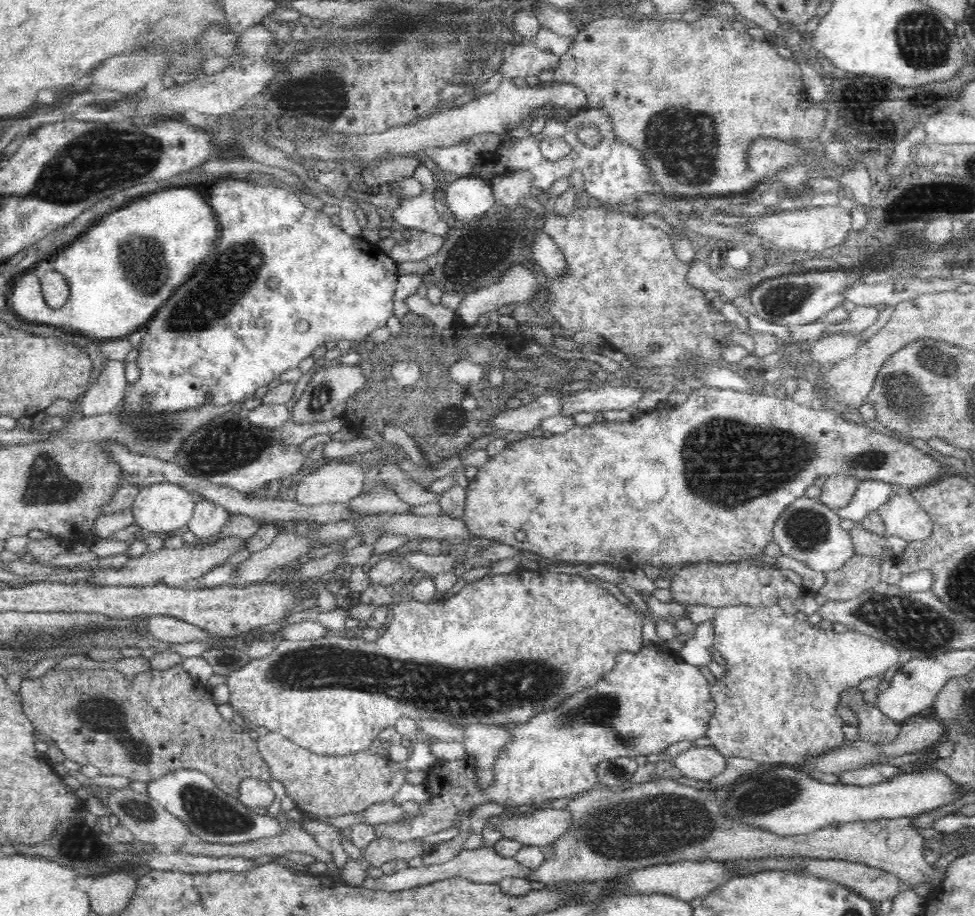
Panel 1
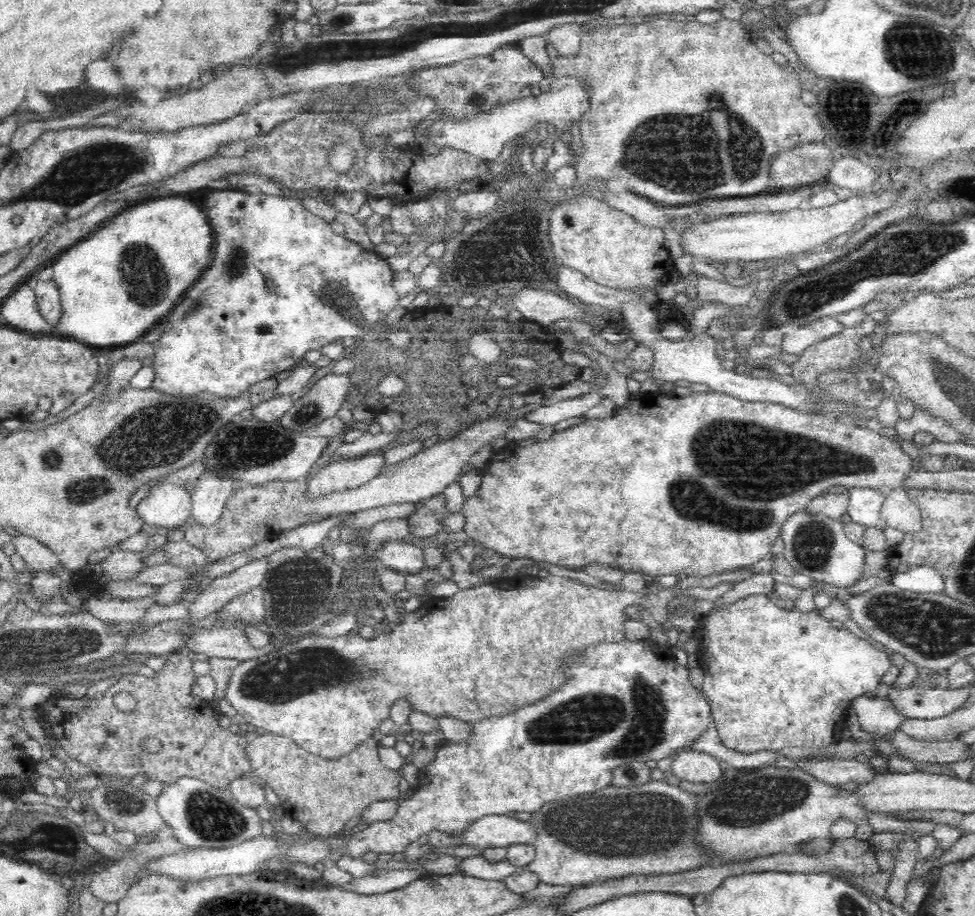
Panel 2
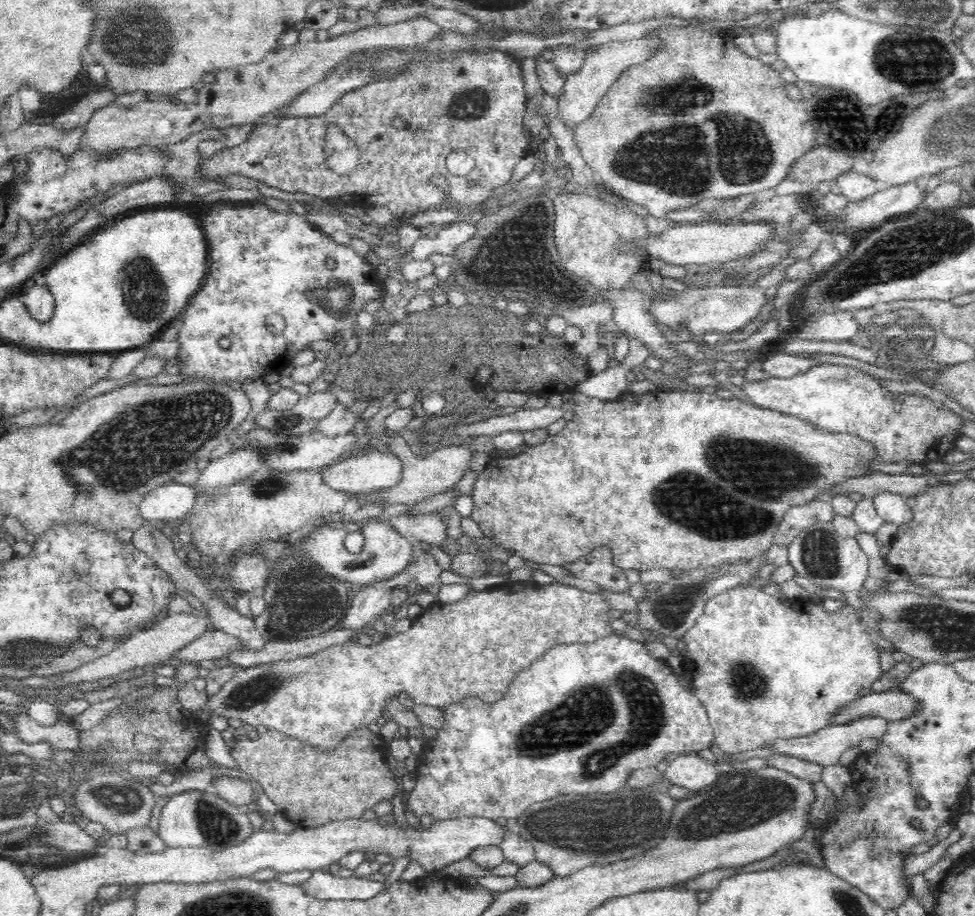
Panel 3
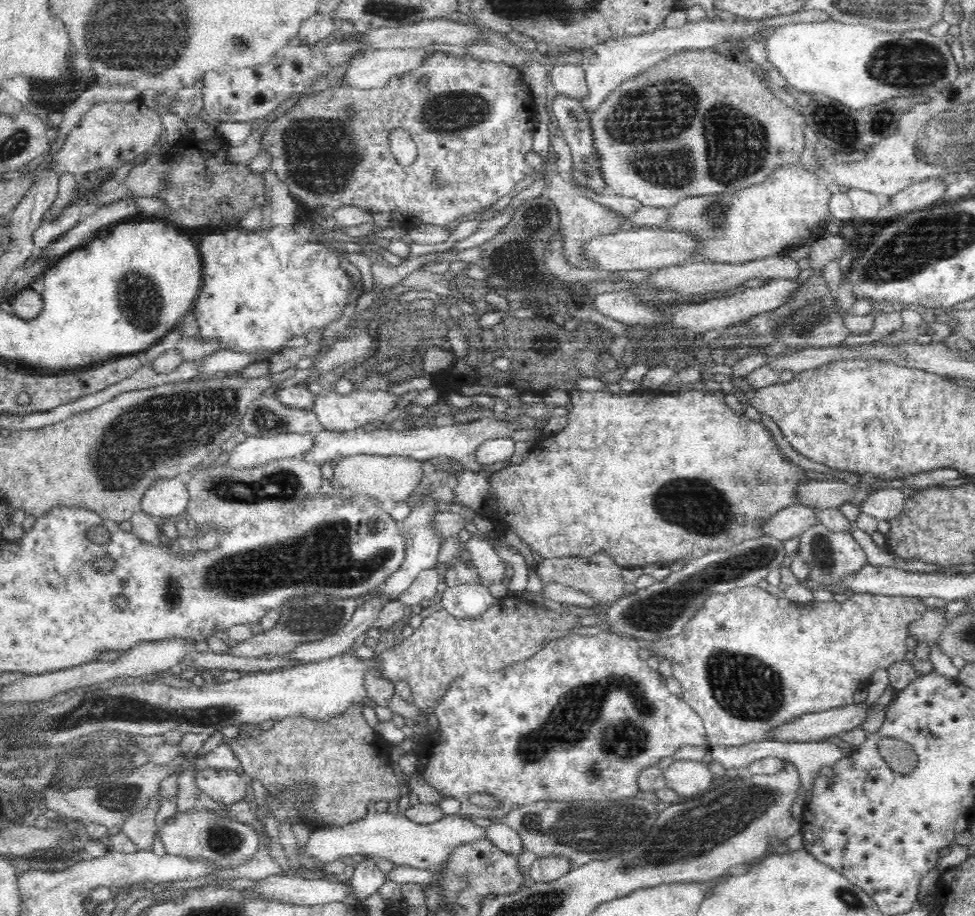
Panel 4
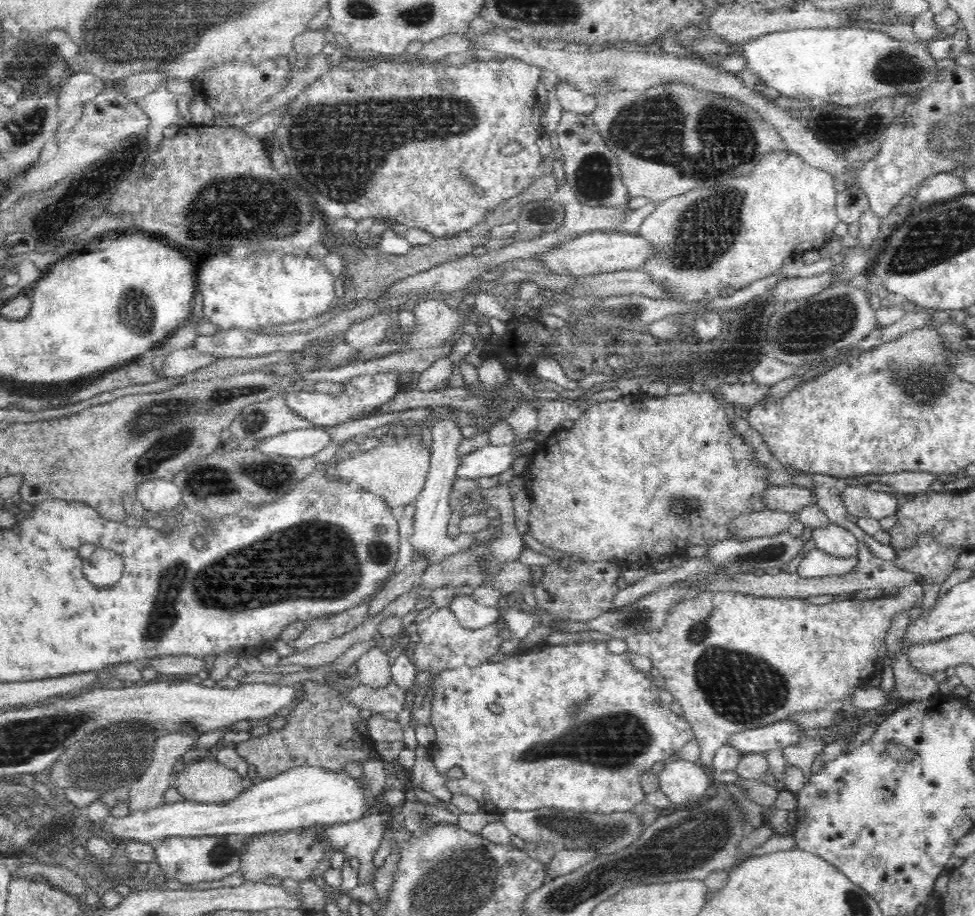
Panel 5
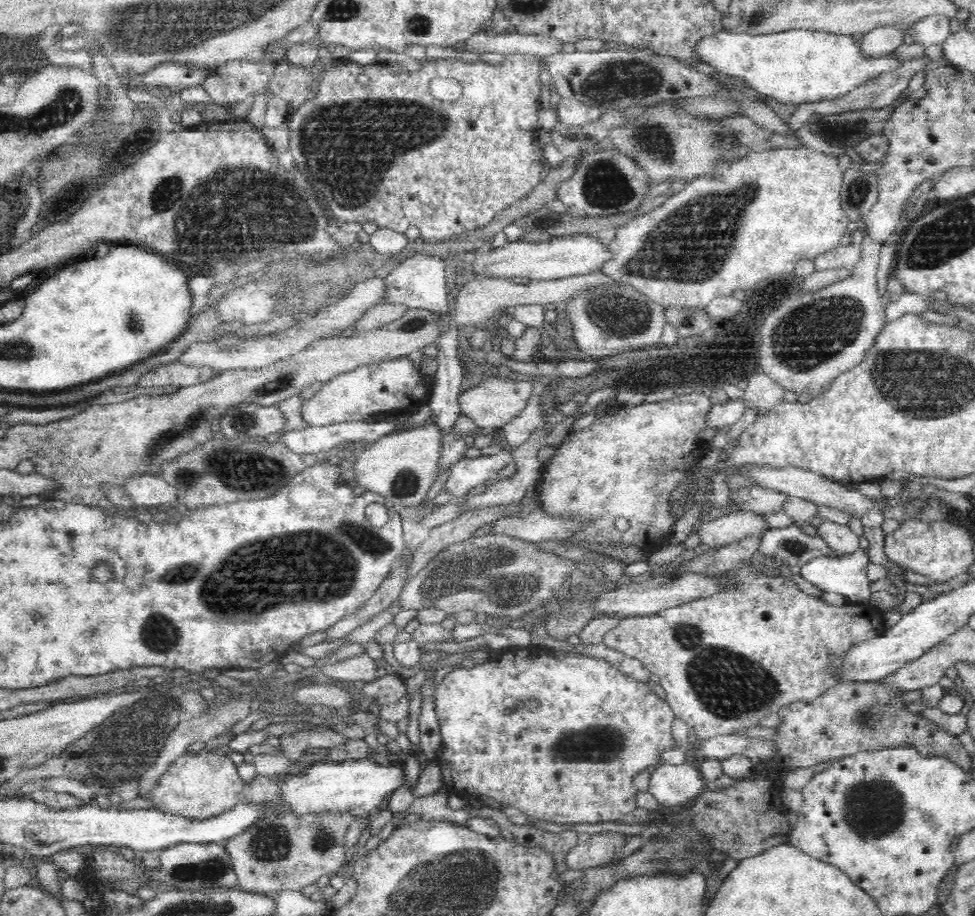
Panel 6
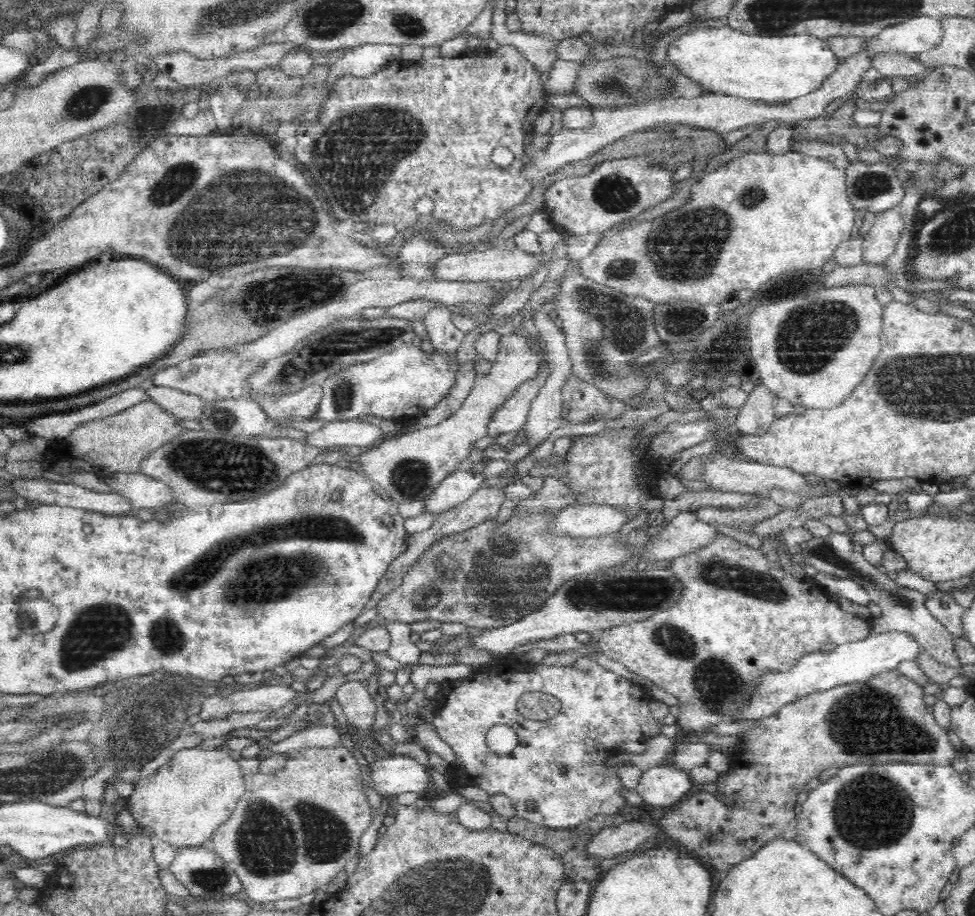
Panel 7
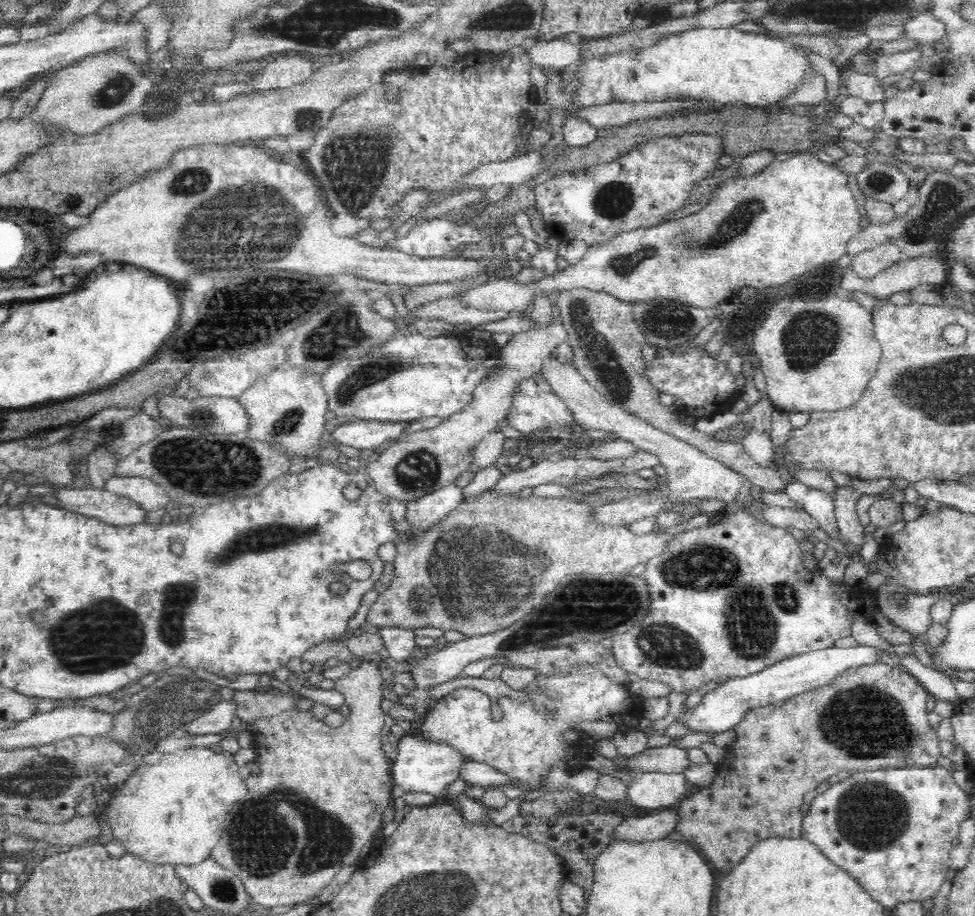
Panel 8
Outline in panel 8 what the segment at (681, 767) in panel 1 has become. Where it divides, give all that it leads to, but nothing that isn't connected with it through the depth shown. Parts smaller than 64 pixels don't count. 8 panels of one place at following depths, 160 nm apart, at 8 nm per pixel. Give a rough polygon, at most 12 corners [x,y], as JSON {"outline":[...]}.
{"outline":[[644,773],[625,798],[658,810],[689,795],[682,773]]}

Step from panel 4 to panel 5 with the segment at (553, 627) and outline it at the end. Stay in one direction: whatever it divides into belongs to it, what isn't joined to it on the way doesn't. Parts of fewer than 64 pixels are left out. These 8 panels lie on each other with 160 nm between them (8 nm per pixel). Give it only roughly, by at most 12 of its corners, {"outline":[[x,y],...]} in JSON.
{"outline":[[450,608],[418,624],[418,669],[437,675],[494,656],[508,628],[465,630]]}

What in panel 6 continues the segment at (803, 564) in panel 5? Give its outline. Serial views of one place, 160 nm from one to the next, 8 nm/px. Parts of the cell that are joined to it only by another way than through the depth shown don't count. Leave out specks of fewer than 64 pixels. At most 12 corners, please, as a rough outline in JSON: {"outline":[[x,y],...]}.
{"outline":[[868,549],[818,558],[803,579],[850,604],[868,605]]}

